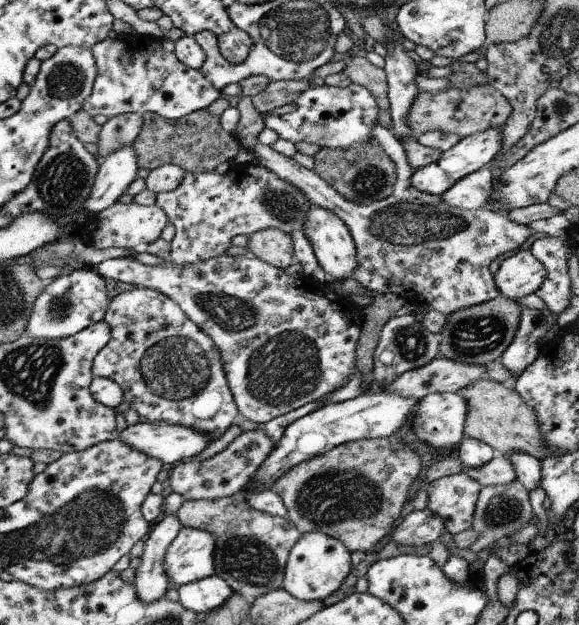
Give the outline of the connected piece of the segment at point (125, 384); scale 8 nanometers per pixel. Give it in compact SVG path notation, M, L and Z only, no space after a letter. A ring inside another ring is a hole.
M148 288L124 291L110 300L102 320L110 327L110 339L92 360L92 375L112 379L122 389L123 401L136 411L140 419L202 431L210 441L221 437L233 424L238 410L222 371L218 349L210 337L202 333L166 295Z

